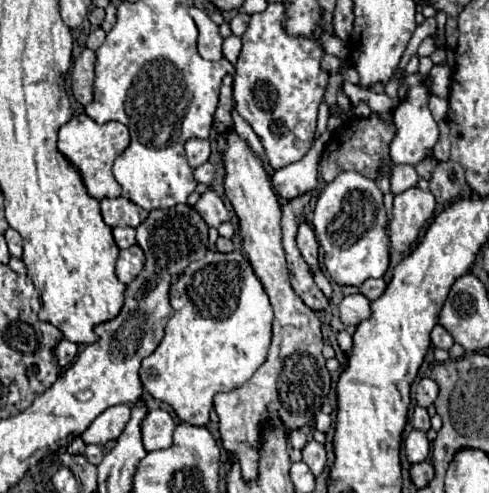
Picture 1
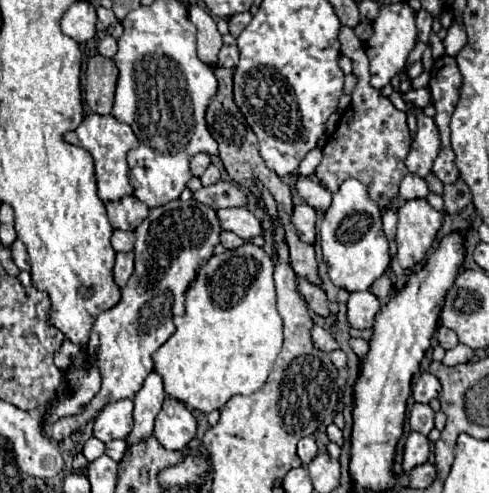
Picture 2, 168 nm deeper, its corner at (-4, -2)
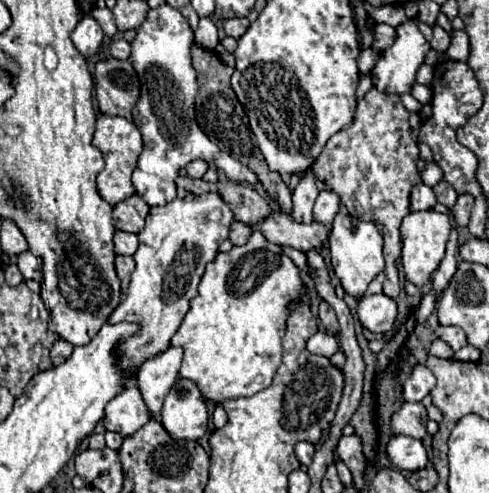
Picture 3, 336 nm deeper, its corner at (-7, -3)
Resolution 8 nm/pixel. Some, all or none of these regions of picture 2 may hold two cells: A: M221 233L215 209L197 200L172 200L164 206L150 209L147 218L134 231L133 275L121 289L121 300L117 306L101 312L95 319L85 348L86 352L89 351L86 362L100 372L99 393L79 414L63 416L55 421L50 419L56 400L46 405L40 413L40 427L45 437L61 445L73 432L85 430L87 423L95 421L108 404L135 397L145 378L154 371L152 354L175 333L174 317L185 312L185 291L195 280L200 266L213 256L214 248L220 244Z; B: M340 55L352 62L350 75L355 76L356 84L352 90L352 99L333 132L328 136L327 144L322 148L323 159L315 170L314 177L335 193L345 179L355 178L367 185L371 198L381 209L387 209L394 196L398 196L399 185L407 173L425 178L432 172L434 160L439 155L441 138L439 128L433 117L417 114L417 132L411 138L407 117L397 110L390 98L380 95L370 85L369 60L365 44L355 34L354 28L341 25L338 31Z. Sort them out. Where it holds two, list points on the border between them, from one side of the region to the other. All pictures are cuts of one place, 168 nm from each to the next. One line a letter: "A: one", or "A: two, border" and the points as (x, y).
A: one
B: two, border (412, 138), (403, 161), (409, 172)

